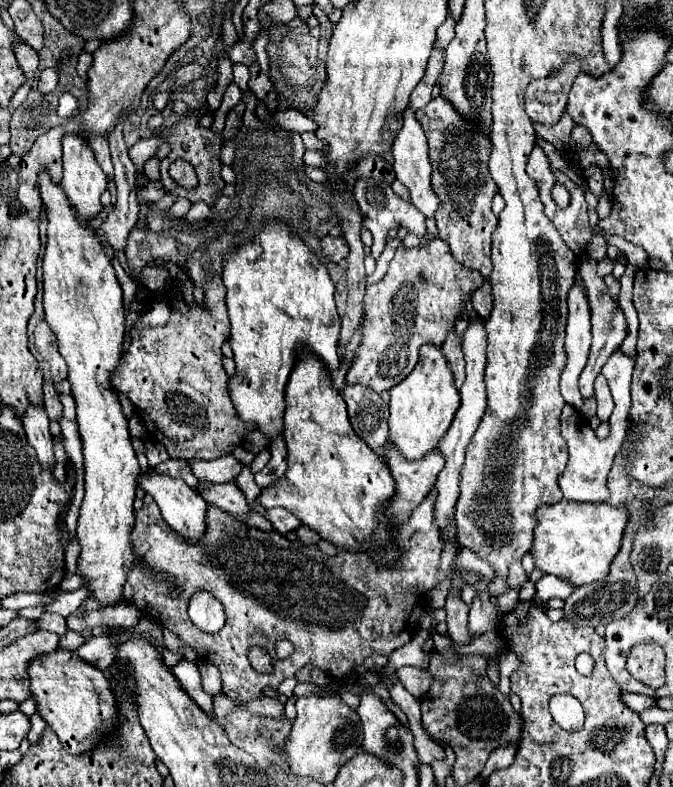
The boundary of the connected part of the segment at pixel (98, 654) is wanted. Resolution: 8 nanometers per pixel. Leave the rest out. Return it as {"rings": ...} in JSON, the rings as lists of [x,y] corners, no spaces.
{"rings":[[[94,636],[86,644],[82,644],[76,650],[76,654],[84,662],[100,668],[102,672],[108,672],[108,666],[112,664],[112,658],[114,658],[114,648],[112,646],[114,646],[114,642],[108,640],[108,636]]]}

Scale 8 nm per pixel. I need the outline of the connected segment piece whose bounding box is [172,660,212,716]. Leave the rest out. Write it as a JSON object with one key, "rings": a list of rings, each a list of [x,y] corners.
{"rings":[[[180,660],[176,666],[172,666],[172,674],[180,680],[182,688],[186,690],[186,694],[188,694],[206,714],[212,716],[212,696],[202,690],[198,666],[196,666],[194,662],[190,662],[190,660]]]}

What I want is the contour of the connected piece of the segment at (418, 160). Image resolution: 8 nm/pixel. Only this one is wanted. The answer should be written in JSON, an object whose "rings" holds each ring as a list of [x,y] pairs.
{"rings":[[[406,110],[402,114],[404,118],[404,126],[402,130],[398,132],[396,140],[394,140],[394,146],[392,146],[392,154],[394,154],[394,172],[396,172],[396,178],[410,190],[410,202],[426,216],[426,218],[434,218],[438,206],[440,206],[440,198],[436,196],[436,192],[432,190],[432,184],[430,184],[430,174],[432,174],[432,168],[430,168],[430,160],[428,160],[428,144],[426,144],[426,136],[420,128],[420,122],[416,120],[414,116],[414,110]]]}

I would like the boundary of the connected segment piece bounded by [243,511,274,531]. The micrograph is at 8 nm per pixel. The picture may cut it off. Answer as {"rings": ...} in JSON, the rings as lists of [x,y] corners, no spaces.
{"rings":[[[254,511],[250,512],[243,522],[263,531],[274,531],[271,523]]]}

